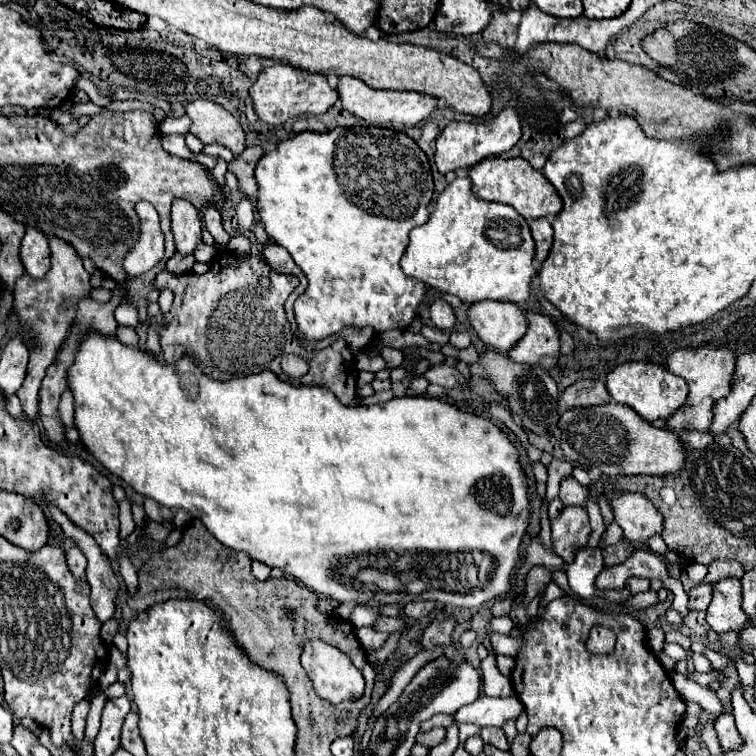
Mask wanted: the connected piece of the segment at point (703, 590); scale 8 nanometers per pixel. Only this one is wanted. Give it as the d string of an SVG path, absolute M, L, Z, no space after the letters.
M697 584L691 592L689 592L689 610L705 610L711 602L711 584Z

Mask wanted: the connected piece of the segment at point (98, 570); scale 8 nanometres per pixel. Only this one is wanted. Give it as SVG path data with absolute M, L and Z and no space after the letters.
M45 500L49 512L53 514L53 520L63 528L63 534L75 542L79 550L87 556L87 580L91 584L91 606L95 610L95 616L101 622L107 622L115 616L115 598L119 592L117 576L109 564L109 560L103 556L101 548L95 544L95 540L83 532L79 526L75 526L55 504Z

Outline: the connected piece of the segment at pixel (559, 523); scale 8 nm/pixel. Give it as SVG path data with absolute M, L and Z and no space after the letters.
M567 506L555 520L551 520L553 548L561 558L575 558L573 542L587 542L589 536L591 526L585 508Z

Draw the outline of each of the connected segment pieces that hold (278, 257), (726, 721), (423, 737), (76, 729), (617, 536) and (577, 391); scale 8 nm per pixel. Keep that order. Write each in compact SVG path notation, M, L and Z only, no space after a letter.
M267 242L267 244L263 244L261 258L267 262L267 256L271 256L269 264L271 264L271 268L275 268L277 272L283 272L283 274L303 274L303 270L293 262L293 258L289 256L289 252L287 252L285 248L281 248L277 242Z
M721 714L715 722L715 730L717 730L717 738L719 738L719 744L723 750L731 750L731 748L737 748L741 744L733 714Z
M433 728L431 732L419 732L419 736L415 738L417 744L423 744L427 748L433 748L437 746L441 740L445 738L445 730L443 728Z
M89 698L79 702L79 706L75 706L73 710L73 734L77 738L84 738L85 731L85 716L89 712Z
M613 520L613 522L607 526L607 530L603 532L599 546L605 548L605 544L617 544L621 538L623 538L623 530L621 530L621 528L617 526L617 522Z
M577 380L563 392L563 400L567 408L587 408L599 406L611 400L607 388L599 380Z

